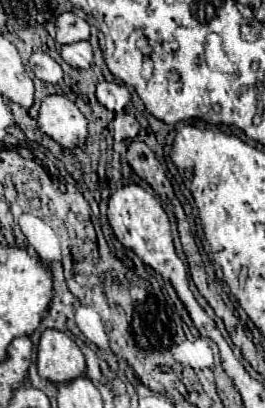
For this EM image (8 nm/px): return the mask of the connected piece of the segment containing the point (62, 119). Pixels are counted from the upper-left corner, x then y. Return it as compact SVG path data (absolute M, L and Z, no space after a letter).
M48 95L40 105L38 127L62 147L82 147L88 137L88 121L74 101L62 95Z

